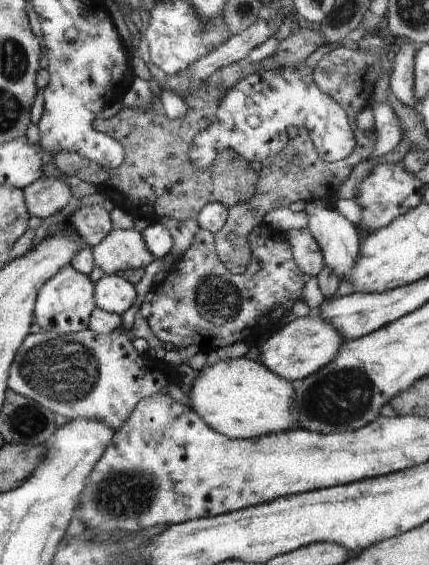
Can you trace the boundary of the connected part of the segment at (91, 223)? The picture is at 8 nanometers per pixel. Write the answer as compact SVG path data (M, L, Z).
M105 205L82 206L69 219L85 244L94 248L113 230L110 215Z

